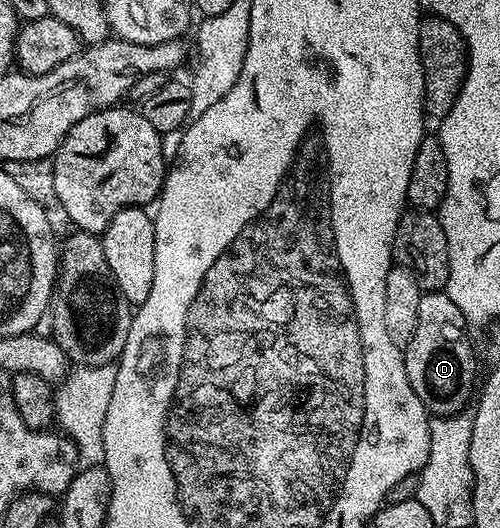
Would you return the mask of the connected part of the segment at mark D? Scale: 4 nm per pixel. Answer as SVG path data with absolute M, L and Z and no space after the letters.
M424 292L420 295L420 303L418 304L418 324L414 328L414 332L410 336L408 345L403 347L402 353L404 355L404 367L406 368L406 376L410 380L410 388L414 388L414 392L418 396L418 400L422 400L424 409L428 411L432 416L451 416L453 414L459 414L465 409L464 406L473 397L474 391L478 386L478 378L476 382L476 354L472 351L472 342L464 335L466 323L462 312L458 312L458 304L454 304L454 300L450 300L450 296L446 292Z

